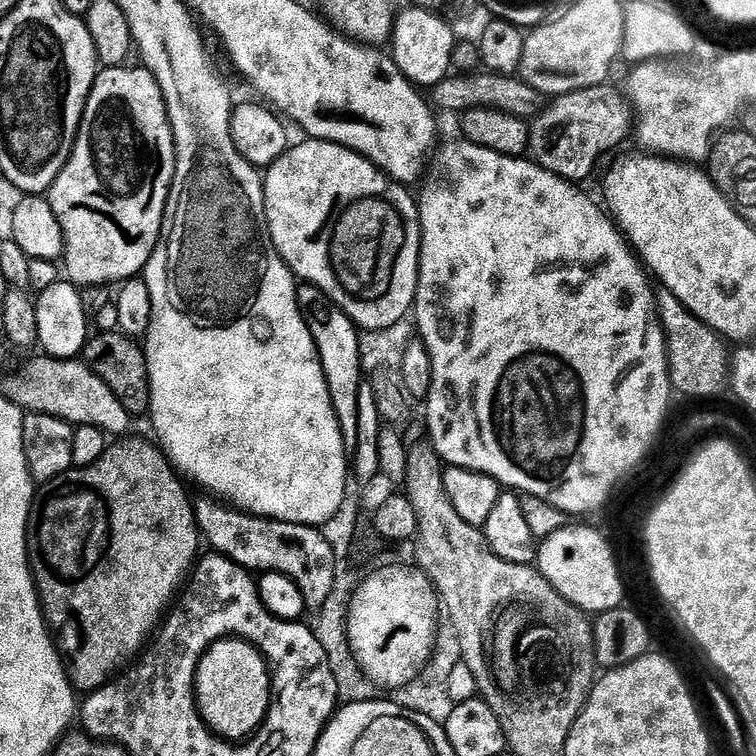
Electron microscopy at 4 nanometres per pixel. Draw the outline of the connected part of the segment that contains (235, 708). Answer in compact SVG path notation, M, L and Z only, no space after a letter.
M222 632L206 642L194 666L200 668L200 674L192 674L190 694L194 700L202 700L210 722L230 736L242 736L252 730L266 708L266 676L268 672L276 674L268 648L242 632Z

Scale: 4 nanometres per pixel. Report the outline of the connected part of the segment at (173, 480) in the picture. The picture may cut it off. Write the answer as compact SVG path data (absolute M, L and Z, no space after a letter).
M131 436L109 443L108 449L102 454L102 458L98 458L98 462L81 468L73 466L58 478L39 485L36 499L32 501L32 516L28 520L28 565L32 568L32 577L36 580L36 591L40 593L40 606L44 610L44 619L48 622L48 631L52 633L56 646L64 658L72 687L80 694L91 694L103 688L117 675L118 670L141 655L142 649L157 631L166 609L173 603L186 577L193 571L198 553L201 551L200 544L202 548L200 527L196 524L194 500L193 497L188 497L188 492L184 489L185 481L172 467L171 460L151 439L139 440L138 437Z

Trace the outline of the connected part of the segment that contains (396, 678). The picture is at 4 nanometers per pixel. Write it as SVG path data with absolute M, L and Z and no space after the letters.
M389 566L366 577L349 607L349 644L359 668L377 689L395 690L415 681L437 651L436 634L442 620L440 594L419 566Z

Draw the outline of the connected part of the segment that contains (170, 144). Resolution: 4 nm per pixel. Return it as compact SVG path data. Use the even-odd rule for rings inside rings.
M132 67L104 68L97 75L88 95L74 150L46 196L62 226L63 271L68 271L67 279L77 286L116 286L139 277L147 268L160 237L176 173L176 143L159 80L147 67Z

